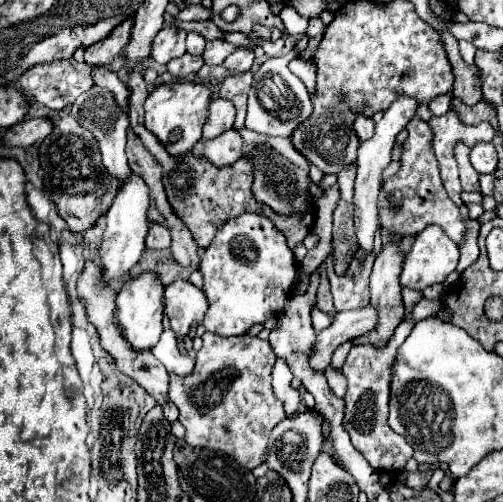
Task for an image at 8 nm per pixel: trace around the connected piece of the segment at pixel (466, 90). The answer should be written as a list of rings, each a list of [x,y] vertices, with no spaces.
[[[440,34],[444,46],[446,46],[446,52],[448,52],[448,60],[454,68],[454,90],[452,94],[456,98],[460,98],[464,104],[472,106],[472,104],[478,104],[482,100],[482,92],[480,92],[480,76],[478,76],[478,68],[476,66],[466,66],[460,58],[460,52],[458,52],[458,40],[452,38],[450,34]]]

